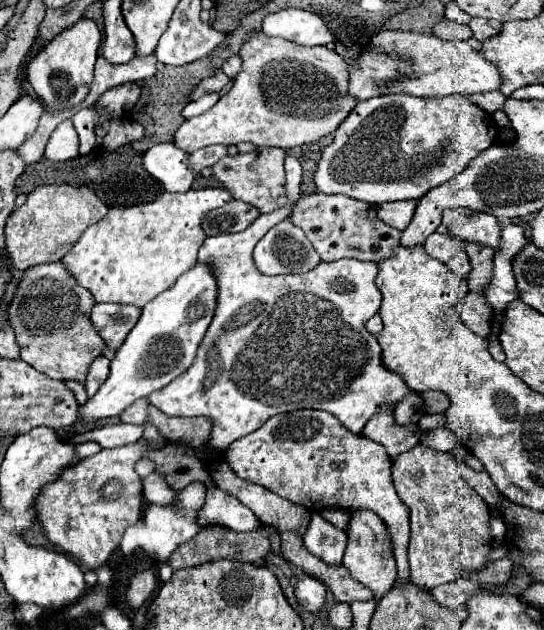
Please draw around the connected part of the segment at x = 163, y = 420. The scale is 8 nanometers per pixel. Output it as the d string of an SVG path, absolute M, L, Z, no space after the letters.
M153 405L147 407L147 419L153 423L159 433L167 441L181 441L181 443L191 443L193 447L203 447L209 431L211 431L211 421L205 417L195 417L195 419L185 419L185 417L169 417L157 411Z

